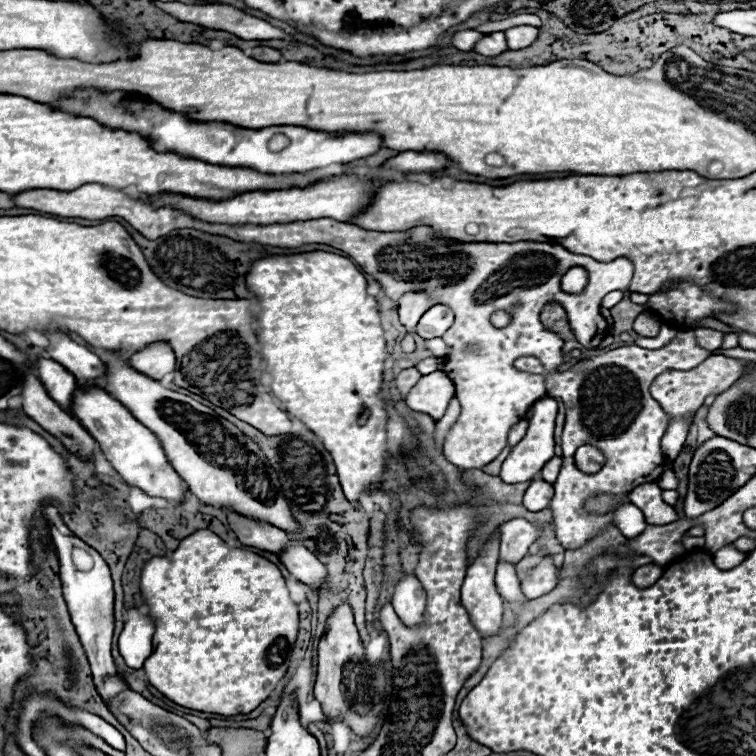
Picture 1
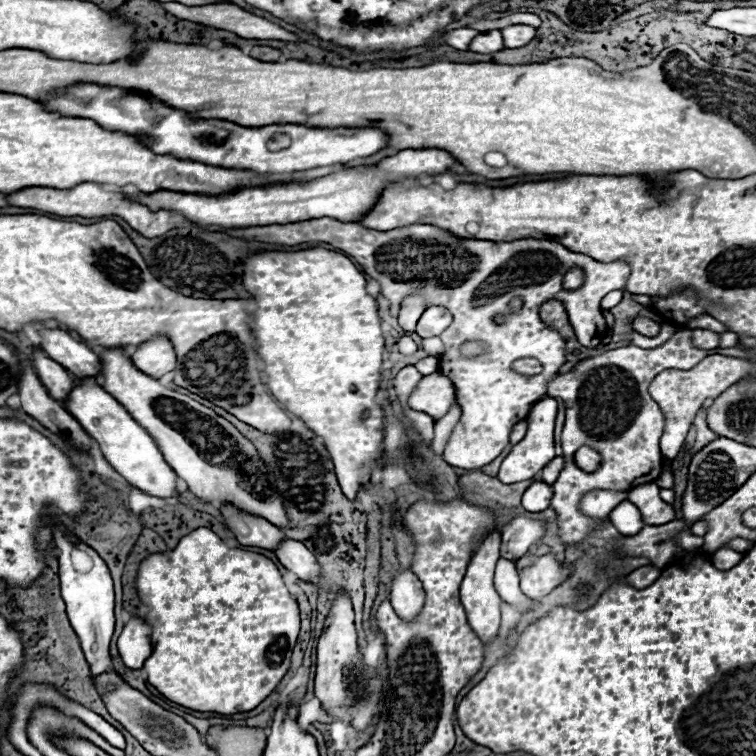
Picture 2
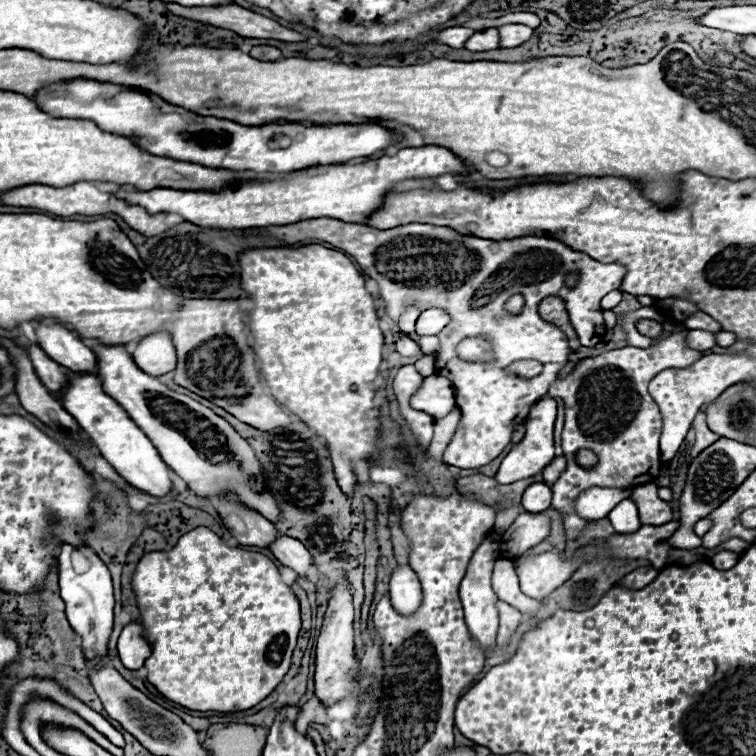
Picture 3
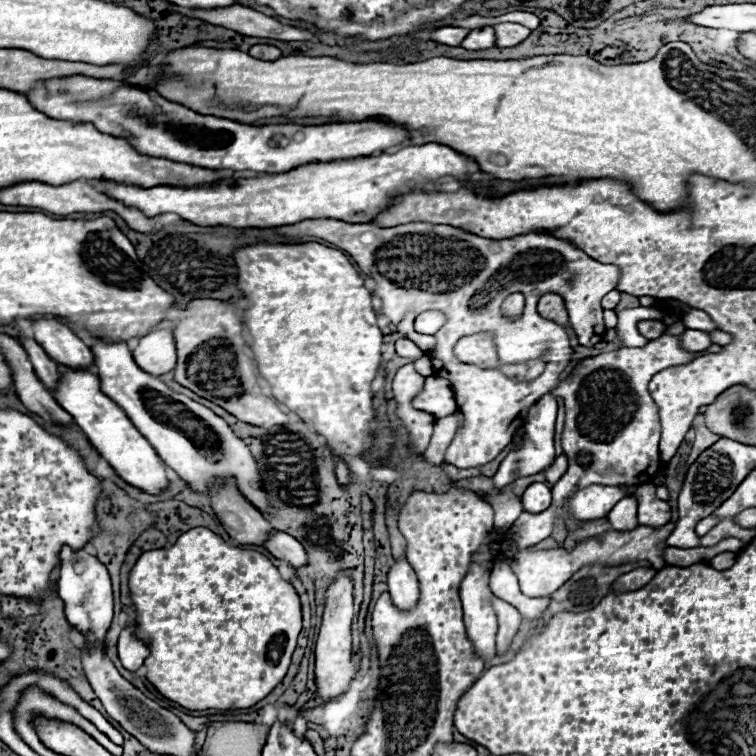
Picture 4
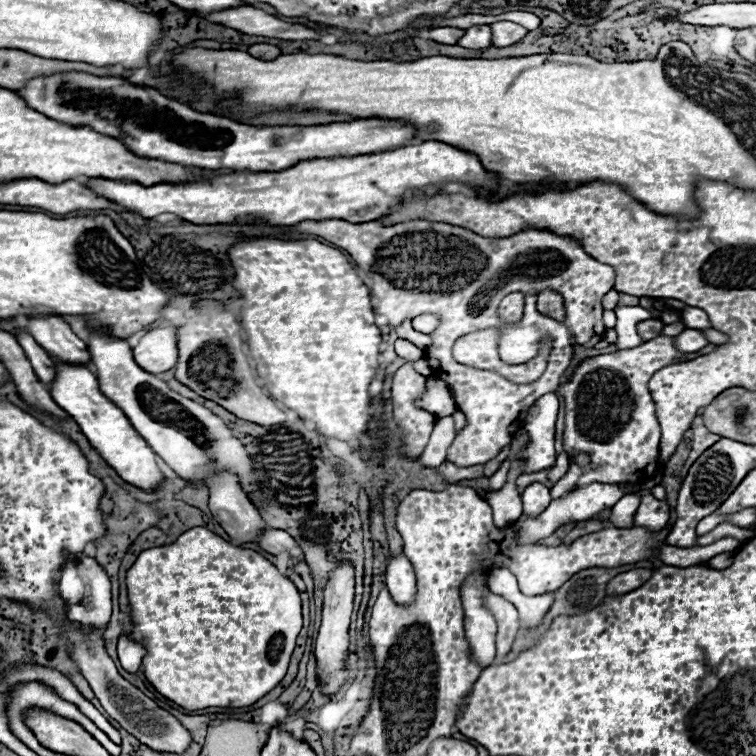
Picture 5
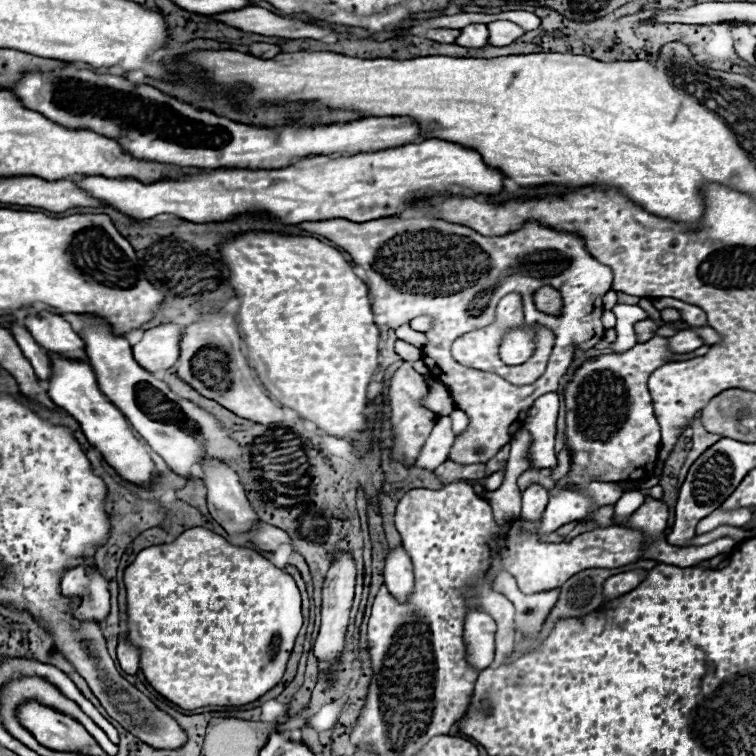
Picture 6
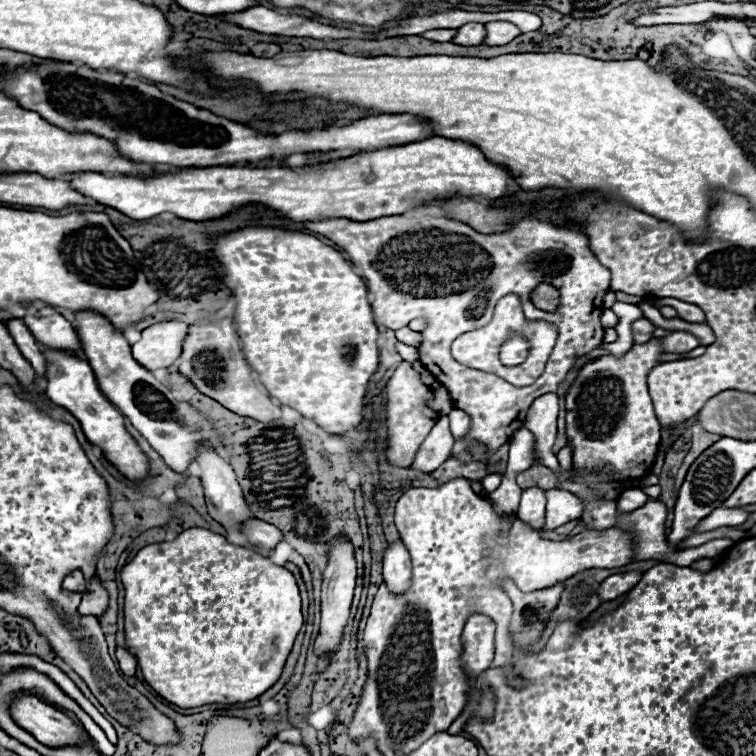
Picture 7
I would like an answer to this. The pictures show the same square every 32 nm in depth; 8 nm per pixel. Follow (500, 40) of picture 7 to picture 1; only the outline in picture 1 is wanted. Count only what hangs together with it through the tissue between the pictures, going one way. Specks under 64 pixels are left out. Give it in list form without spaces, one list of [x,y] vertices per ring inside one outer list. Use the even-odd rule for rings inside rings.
[[[516,26],[504,32],[508,36],[510,50],[522,50],[528,48],[538,38],[538,28],[534,26]]]

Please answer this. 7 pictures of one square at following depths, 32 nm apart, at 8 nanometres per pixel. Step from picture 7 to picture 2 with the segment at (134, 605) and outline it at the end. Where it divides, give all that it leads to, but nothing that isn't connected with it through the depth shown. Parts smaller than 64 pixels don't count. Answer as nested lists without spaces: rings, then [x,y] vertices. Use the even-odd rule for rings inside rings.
[[[198,528],[198,530],[190,532],[188,536],[184,536],[172,552],[148,556],[140,564],[136,588],[138,588],[138,596],[140,596],[142,604],[146,606],[144,618],[152,626],[152,646],[154,646],[154,650],[152,650],[152,656],[146,660],[148,662],[148,682],[160,694],[164,694],[168,700],[172,700],[180,706],[192,708],[192,710],[200,710],[200,712],[220,712],[220,714],[250,712],[278,686],[282,676],[288,672],[292,648],[296,644],[296,636],[298,636],[298,630],[300,630],[298,604],[296,604],[296,600],[292,600],[276,564],[272,560],[268,560],[266,556],[256,554],[256,552],[244,552],[240,548],[228,548],[212,530]]]

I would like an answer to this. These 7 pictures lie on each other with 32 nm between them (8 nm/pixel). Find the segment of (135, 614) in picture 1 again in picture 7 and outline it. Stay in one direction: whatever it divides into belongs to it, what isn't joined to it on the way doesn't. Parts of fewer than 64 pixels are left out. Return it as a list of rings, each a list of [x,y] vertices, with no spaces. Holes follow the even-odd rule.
[[[120,646],[120,648],[116,650],[116,658],[118,658],[120,670],[122,670],[126,676],[134,676],[136,666],[138,666],[138,658],[136,658],[136,654],[134,654],[130,648]]]

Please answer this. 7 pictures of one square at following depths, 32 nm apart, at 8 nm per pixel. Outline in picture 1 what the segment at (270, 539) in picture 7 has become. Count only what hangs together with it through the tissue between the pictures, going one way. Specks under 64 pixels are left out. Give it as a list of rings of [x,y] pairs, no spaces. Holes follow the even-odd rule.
[[[292,542],[288,550],[280,554],[280,560],[296,580],[304,582],[312,590],[322,590],[326,586],[326,578],[328,578],[326,566],[302,544]]]

